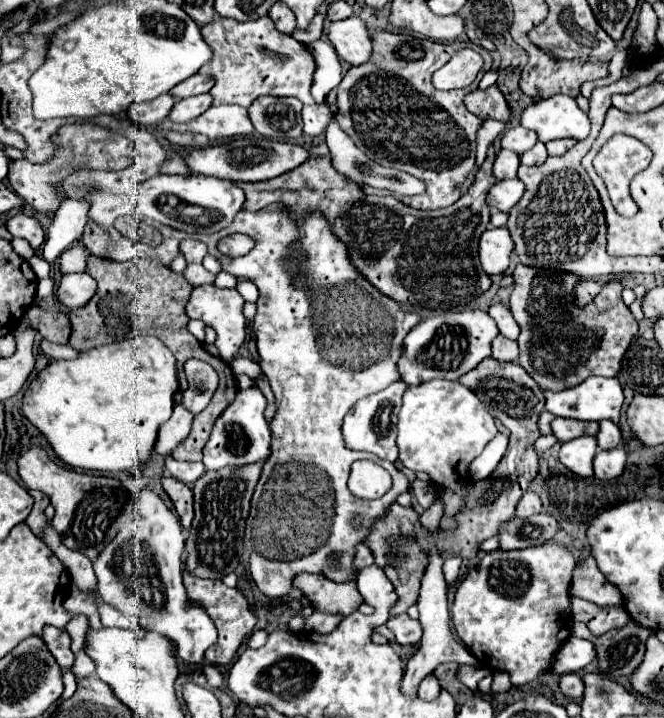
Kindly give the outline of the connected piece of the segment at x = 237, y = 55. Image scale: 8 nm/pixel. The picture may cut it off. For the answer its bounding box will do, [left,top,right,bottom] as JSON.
[199,17,315,107]

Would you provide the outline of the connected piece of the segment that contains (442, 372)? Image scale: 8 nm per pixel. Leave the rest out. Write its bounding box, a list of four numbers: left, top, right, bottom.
[399,309,497,385]

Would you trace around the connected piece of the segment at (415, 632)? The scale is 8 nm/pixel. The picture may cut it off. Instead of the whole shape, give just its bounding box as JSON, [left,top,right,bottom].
[387,615,423,645]

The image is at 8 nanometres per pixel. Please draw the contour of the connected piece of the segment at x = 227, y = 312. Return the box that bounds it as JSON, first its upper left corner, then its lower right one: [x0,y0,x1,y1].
[187,285,247,359]

